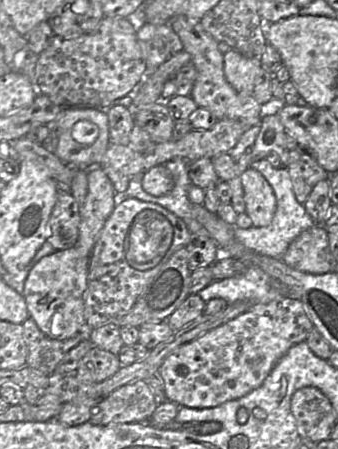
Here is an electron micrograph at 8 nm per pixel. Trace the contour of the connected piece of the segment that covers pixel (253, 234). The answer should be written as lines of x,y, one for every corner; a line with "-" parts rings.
266,159
253,162
250,168
257,170
273,189
276,198
276,210
272,221
265,227
251,226
247,229
233,227
236,239
245,247
254,250
262,255
281,259
290,243
303,231
315,225
312,217
306,212
303,204
300,204
293,192
292,182
286,167
274,168

